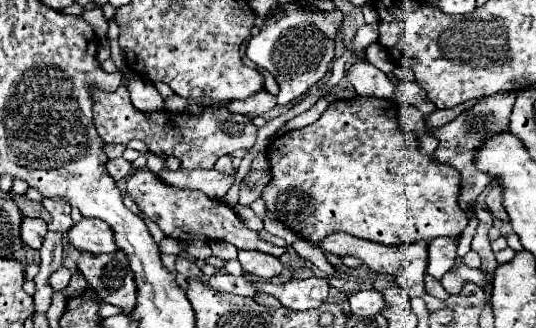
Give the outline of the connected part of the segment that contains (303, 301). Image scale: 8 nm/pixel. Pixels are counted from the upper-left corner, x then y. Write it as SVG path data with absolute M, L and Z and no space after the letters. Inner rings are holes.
M305 278L305 280L289 280L285 284L273 282L255 282L259 292L273 294L283 306L291 310L309 310L321 306L329 294L329 282L325 278Z

